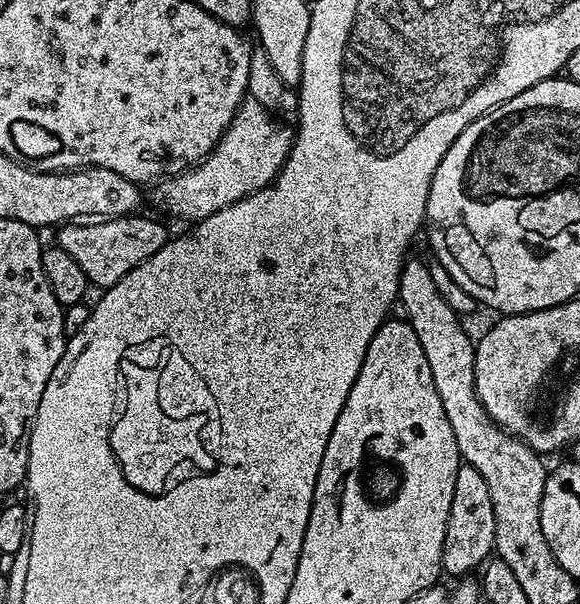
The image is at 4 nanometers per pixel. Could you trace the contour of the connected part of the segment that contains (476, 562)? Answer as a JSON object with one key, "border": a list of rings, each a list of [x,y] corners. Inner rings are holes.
{"border":[[[463,463],[456,474],[456,490],[452,490],[452,506],[448,514],[448,526],[444,534],[442,571],[448,577],[462,578],[475,568],[481,569],[495,551],[494,535],[496,518],[492,510],[492,494],[488,494],[488,482],[472,465]]]}

